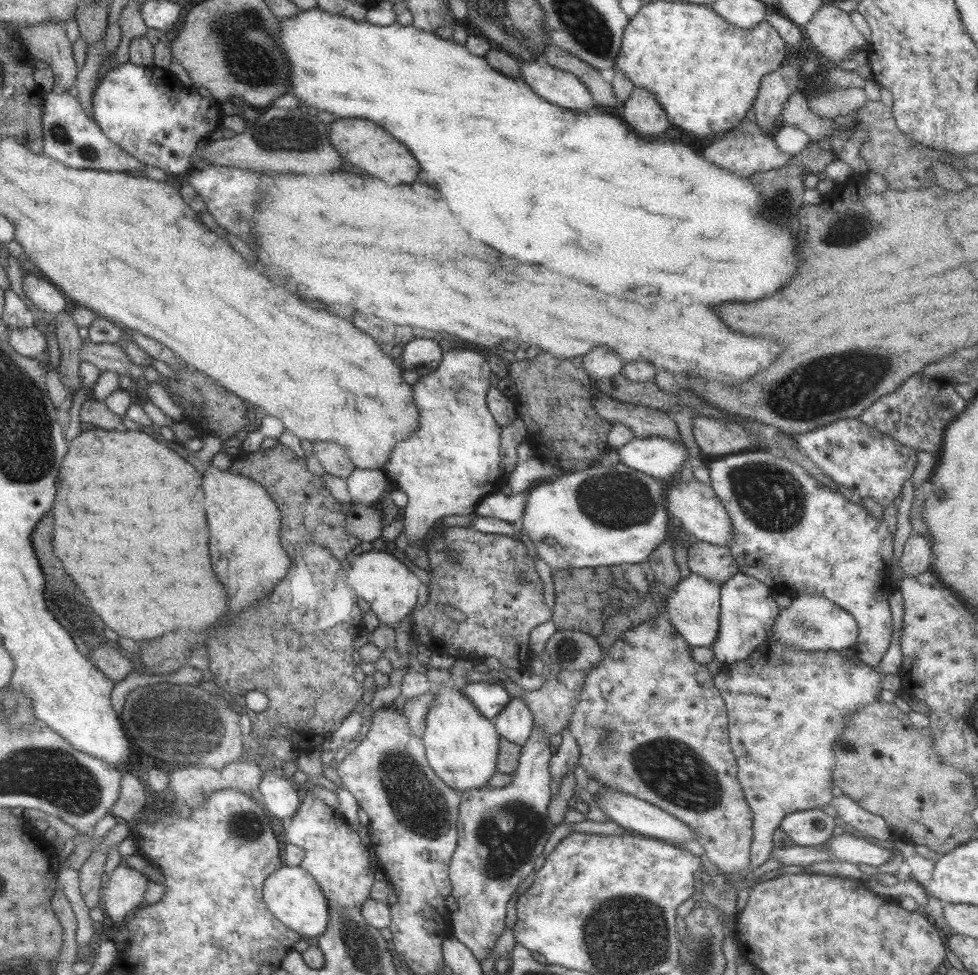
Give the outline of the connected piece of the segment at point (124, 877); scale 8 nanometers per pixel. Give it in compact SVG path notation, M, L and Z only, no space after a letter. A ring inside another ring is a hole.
M124 862L114 868L107 884L100 888L100 905L119 930L122 930L125 918L143 906L143 892L148 881Z

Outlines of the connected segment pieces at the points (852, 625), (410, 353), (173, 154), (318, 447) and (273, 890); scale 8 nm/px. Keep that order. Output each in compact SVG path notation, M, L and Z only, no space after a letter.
M796 594L791 603L779 611L773 628L773 638L779 644L805 652L839 651L849 649L857 642L858 626L855 619L843 607L829 601L823 595Z
M417 335L403 348L397 362L405 370L415 371L419 376L433 372L441 362L441 348L429 336Z
M129 61L109 68L103 78L97 77L97 86L91 94L91 114L99 130L113 144L137 159L139 164L149 164L169 174L181 174L192 168L197 142L208 140L211 132L220 128L224 117L217 99L191 93L189 87L183 85L170 70L137 66Z
M325 440L312 442L310 453L320 462L327 474L346 479L354 469L353 463L345 454L345 450L337 442Z
M282 864L275 872L269 874L263 882L262 898L269 912L293 932L301 936L316 937L325 932L327 903L315 880L301 866Z

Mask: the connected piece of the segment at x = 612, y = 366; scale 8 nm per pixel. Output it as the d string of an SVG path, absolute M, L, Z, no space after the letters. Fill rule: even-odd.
M596 346L582 356L583 370L592 380L611 378L622 372L623 360L609 348Z

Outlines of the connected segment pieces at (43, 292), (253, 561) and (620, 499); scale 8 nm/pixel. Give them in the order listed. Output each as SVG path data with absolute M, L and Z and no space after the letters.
M25 274L22 284L23 293L43 312L56 315L70 307L69 299L45 278L35 278L35 276Z
M211 464L207 465L201 478L201 488L203 488L203 508L209 526L211 568L229 594L229 610L239 612L245 606L253 606L255 600L259 600L261 596L269 595L275 583L280 582L288 574L287 569L292 560L289 560L279 539L281 513L269 493L259 483L249 477L233 474L228 469L219 470Z
M613 463L611 467L598 465L596 467L587 467L583 470L565 473L552 481L540 481L533 484L529 489L526 498L525 508L523 508L523 516L520 518L520 527L527 533L529 540L533 543L537 557L541 558L551 571L561 570L565 568L585 568L585 567L610 567L614 564L627 566L629 563L639 563L647 561L647 558L655 546L659 546L666 538L671 539L672 535L668 534L670 528L667 522L667 510L665 510L665 483L659 479L643 474L637 470L633 470L621 463Z

